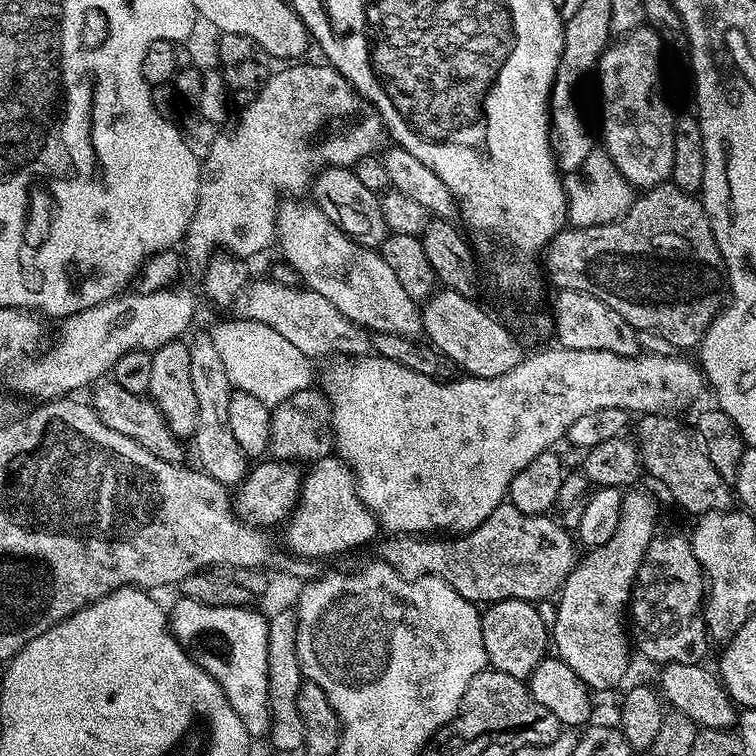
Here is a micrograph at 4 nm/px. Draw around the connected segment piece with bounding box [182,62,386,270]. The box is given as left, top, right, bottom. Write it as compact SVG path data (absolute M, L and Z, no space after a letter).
M296 62L291 66L281 67L284 68L281 72L273 71L268 79L259 85L260 93L245 106L244 113L241 114L240 121L236 124L236 129L229 136L218 137L209 146L208 157L205 155L202 160L202 179L200 181L198 202L196 203L196 213L190 222L188 233L184 235L182 241L182 256L186 261L187 267L189 264L190 267L198 268L198 270L206 269L208 267L208 261L212 259L217 250L227 250L237 258L249 258L248 256L256 256L259 252L266 251L268 247L273 247L277 243L276 211L278 199L276 200L276 192L288 192L284 194L300 194L296 192L307 193L317 172L325 168L352 168L356 166L359 160L366 159L371 152L378 151L377 153L379 153L385 147L386 129L384 127L384 120L376 113L376 109L368 101L363 100L352 89L352 83L337 68L333 68L327 62L319 62L320 64L304 63L308 62Z

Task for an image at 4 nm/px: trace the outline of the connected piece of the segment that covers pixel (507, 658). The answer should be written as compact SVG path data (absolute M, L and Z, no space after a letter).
M497 600L483 609L480 621L482 622L482 640L486 642L488 663L493 669L502 674L510 674L514 678L527 681L535 668L549 655L550 628L540 617L535 603L526 600Z

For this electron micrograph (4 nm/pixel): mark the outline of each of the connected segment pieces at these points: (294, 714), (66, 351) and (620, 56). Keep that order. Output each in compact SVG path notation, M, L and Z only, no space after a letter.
M291 607L281 612L271 613L268 622L268 649L266 662L268 663L268 705L272 711L272 729L267 739L280 752L300 752L304 747L304 727L302 714L298 714L298 690L305 682L304 675L298 662L296 649L296 631L298 622L295 611Z
M171 286L152 293L140 292L135 294L136 296L121 294L98 306L81 308L72 316L63 317L64 333L61 334L60 341L49 352L41 351L35 358L21 363L15 369L17 372L16 377L12 380L13 386L22 395L33 396L36 402L64 398L69 394L79 393L76 392L79 388L86 387L85 389L87 389L89 386L95 385L101 378L107 377L111 373L112 367L118 362L118 358L122 358L122 354L133 352L135 348L153 353L156 349L166 346L166 342L181 339L185 335L183 332L191 326L192 319L196 316L196 296L190 289L178 287Z
M641 26L623 37L624 48L609 43L600 56L600 124L604 127L604 148L607 159L614 162L620 177L633 189L647 190L671 181L674 166L674 134L678 111L668 97L668 84L664 81L664 52L666 45L654 29Z

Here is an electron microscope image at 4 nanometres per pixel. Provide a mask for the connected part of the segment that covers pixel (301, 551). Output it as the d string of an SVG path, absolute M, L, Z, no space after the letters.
M333 454L307 469L300 485L300 501L282 531L284 544L293 557L316 562L319 556L340 556L370 543L378 533L378 525L376 515L364 505L362 498L358 498L352 469Z

